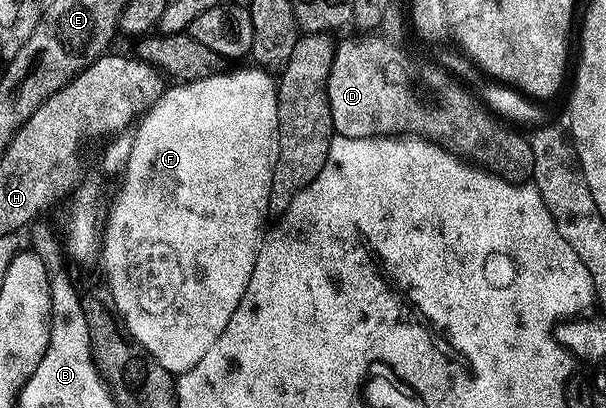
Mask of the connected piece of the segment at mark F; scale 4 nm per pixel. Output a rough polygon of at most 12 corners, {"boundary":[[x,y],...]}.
{"boundary":[[277,82],[165,90],[104,225],[166,372],[234,315],[266,232]]}

